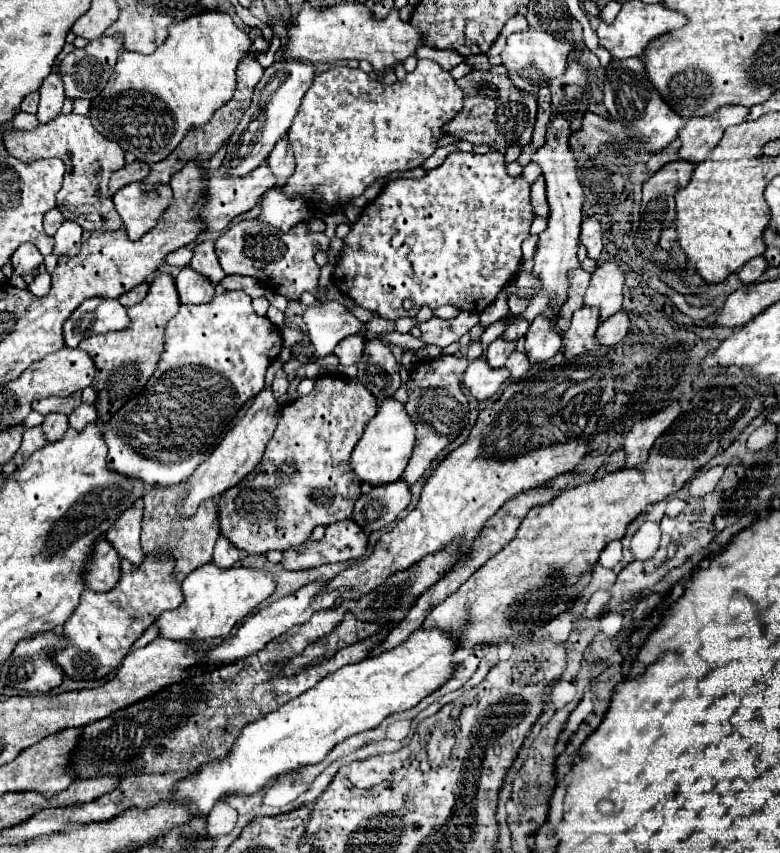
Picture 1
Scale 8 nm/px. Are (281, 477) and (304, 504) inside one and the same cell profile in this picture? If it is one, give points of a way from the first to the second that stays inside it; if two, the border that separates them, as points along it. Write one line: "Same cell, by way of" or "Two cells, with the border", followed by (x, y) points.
Same cell, by way of (288, 489)

